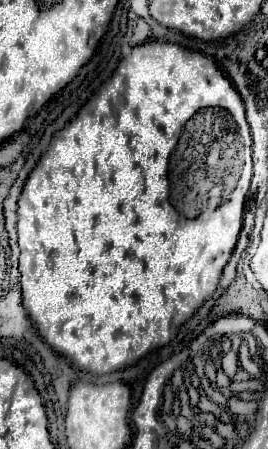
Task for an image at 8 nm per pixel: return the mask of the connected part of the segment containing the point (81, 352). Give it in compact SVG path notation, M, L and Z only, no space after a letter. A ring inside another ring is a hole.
M148 40L140 46L134 46L132 52L120 60L114 74L80 108L80 112L62 130L56 132L46 154L38 160L38 164L30 172L18 200L18 228L20 228L18 244L22 250L18 270L20 270L20 284L22 284L22 302L30 320L36 324L40 336L56 352L60 352L72 364L76 364L80 370L94 372L94 374L108 374L114 370L128 368L122 364L132 366L148 350L168 344L176 336L180 326L216 290L222 268L230 260L230 254L236 246L236 238L242 228L242 214L244 214L244 202L246 202L250 178L252 178L252 138L244 116L244 104L236 88L218 68L218 64L214 64L212 58L200 52L190 52L178 44L164 42L164 40ZM172 150L174 150L174 162L170 162L170 170L168 170L170 184L166 184L166 160L170 158ZM170 202L182 216L186 218L198 216L198 220L182 220L182 216L178 216L178 212L170 208Z

